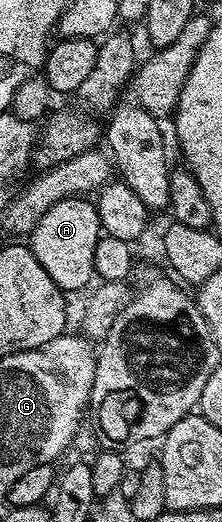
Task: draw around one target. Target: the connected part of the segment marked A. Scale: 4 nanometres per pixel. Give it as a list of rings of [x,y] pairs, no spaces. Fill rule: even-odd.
[[[74,197],[51,205],[51,209],[47,209],[43,217],[39,217],[27,236],[29,250],[33,252],[39,265],[47,269],[47,277],[51,277],[51,281],[55,281],[55,285],[65,293],[81,291],[95,279],[95,245],[103,232],[96,202],[89,200],[88,203],[87,200],[85,197]]]

